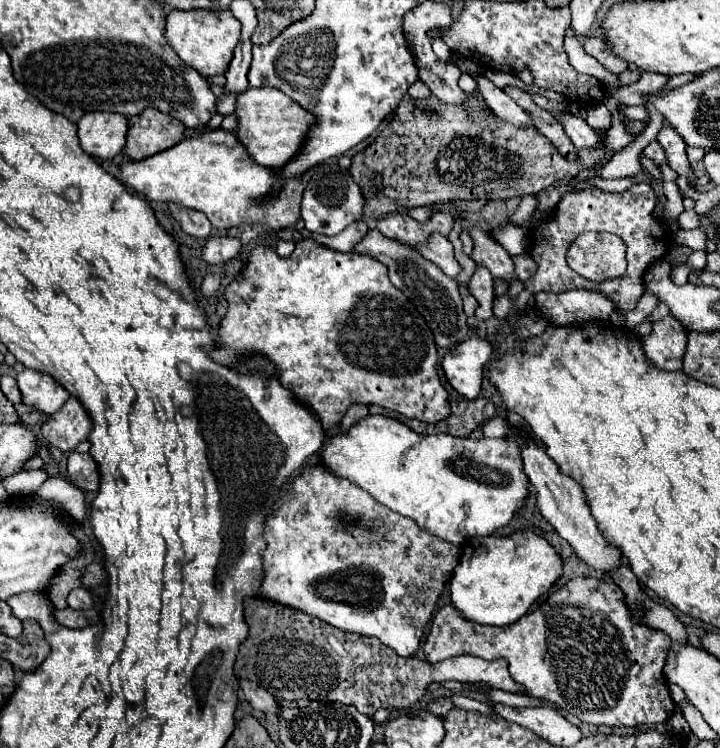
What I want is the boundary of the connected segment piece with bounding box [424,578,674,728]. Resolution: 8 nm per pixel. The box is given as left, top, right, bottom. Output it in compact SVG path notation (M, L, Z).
M574 578L568 584L564 584L562 588L558 588L554 594L550 594L550 598L536 608L534 612L528 612L524 618L520 618L518 622L514 622L512 626L480 626L480 624L472 624L472 622L464 622L460 618L460 614L452 608L452 604L446 604L442 610L436 612L436 616L432 618L430 624L430 632L424 644L424 654L428 662L440 662L452 656L460 656L460 654L470 654L470 656L478 656L484 660L496 660L496 658L504 658L508 662L508 670L510 676L514 678L514 682L518 682L520 686L524 686L524 694L530 698L538 698L538 700L548 700L552 704L556 704L560 710L576 716L580 722L584 724L604 724L604 726L642 726L642 724L662 724L664 720L668 720L674 714L674 700L666 688L666 678L664 678L664 662L666 662L666 654L670 648L670 638L668 634L664 634L662 630L654 630L648 626L636 626L632 622L632 618L628 616L628 610L624 606L624 594L622 590L608 578Z

